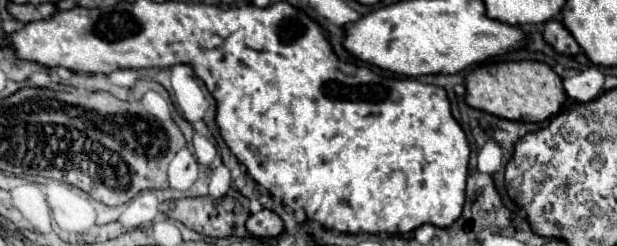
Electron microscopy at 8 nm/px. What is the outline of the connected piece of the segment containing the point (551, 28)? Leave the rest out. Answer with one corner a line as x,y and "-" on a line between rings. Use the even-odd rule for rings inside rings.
551,19
545,23
543,27
543,39
557,51
563,55
577,55
581,51
581,47
577,45
577,41
573,39
573,35
563,27
561,21

